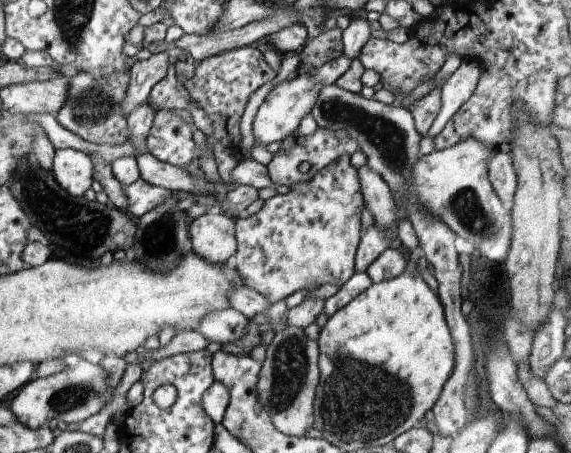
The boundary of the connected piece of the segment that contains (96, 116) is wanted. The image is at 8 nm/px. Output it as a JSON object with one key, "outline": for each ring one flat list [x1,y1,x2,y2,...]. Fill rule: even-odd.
{"outline":[[122,71,95,77,90,73,78,73,68,78,68,90,64,102,54,114,58,124,95,143,119,145,128,140,131,130,123,109,123,102,129,89,131,73]]}

